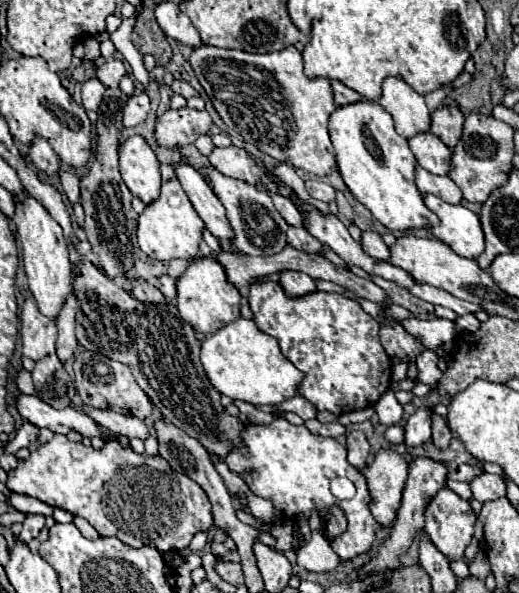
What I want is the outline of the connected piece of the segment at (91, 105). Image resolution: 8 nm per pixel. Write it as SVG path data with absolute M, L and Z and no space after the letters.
M95 77L89 79L89 81L85 81L83 83L83 107L87 111L95 111L99 107L99 103L101 103L103 91L105 91L105 87Z

